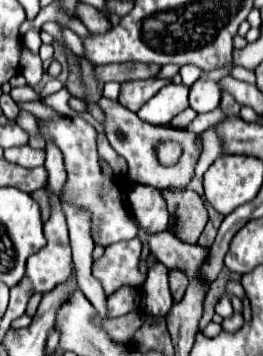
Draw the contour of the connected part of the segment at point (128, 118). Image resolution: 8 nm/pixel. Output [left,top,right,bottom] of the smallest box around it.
[100,98,198,190]

